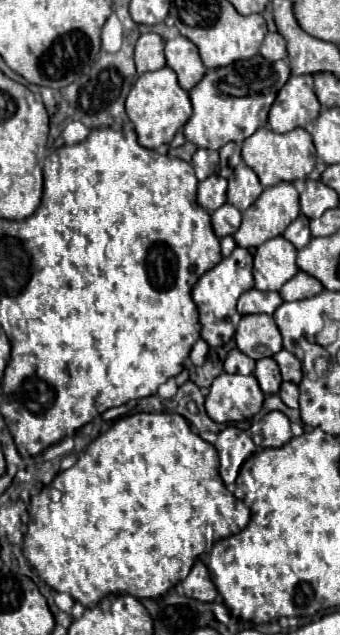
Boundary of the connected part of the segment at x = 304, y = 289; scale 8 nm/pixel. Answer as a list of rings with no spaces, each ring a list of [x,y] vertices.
[[[298,271],[282,289],[280,289],[280,295],[284,301],[300,301],[300,299],[306,299],[306,297],[314,297],[322,291],[322,283],[314,277],[310,277],[308,273],[304,271]]]

